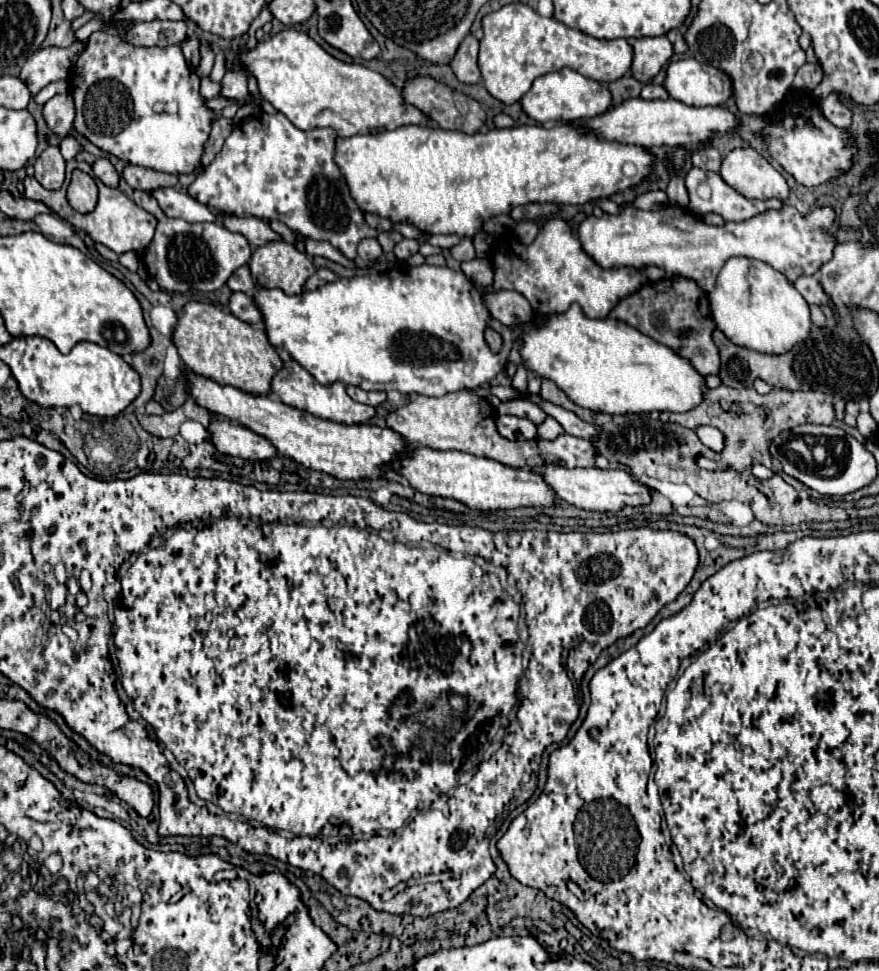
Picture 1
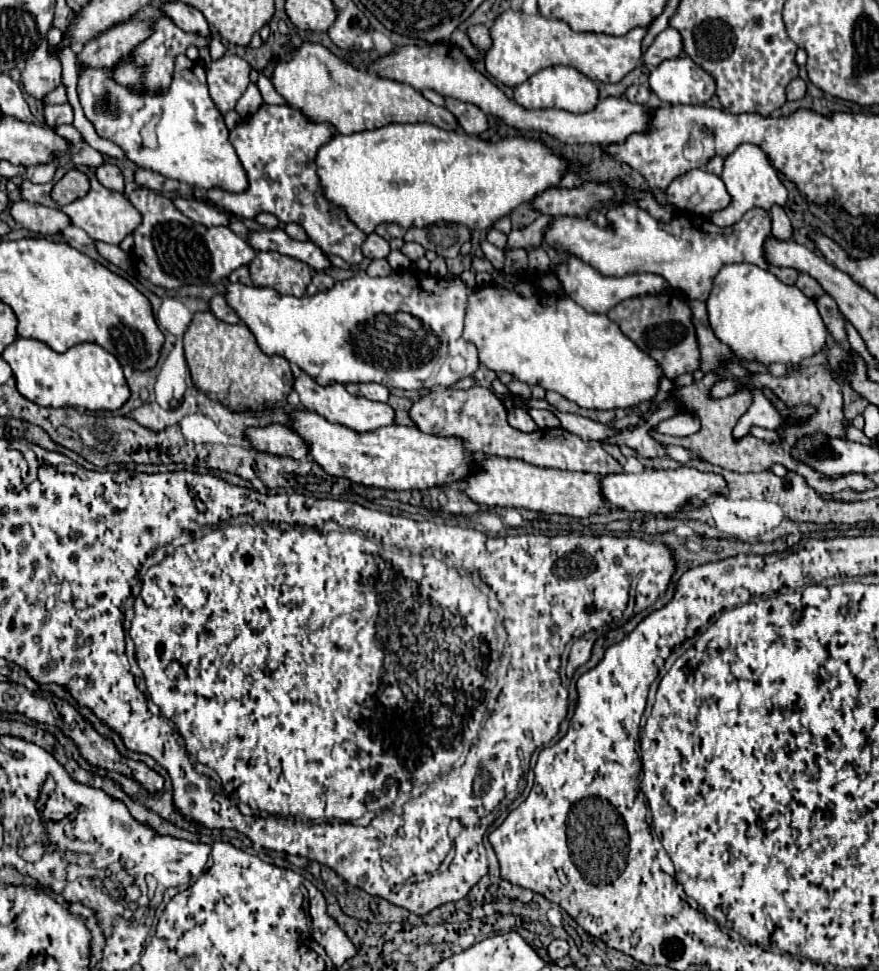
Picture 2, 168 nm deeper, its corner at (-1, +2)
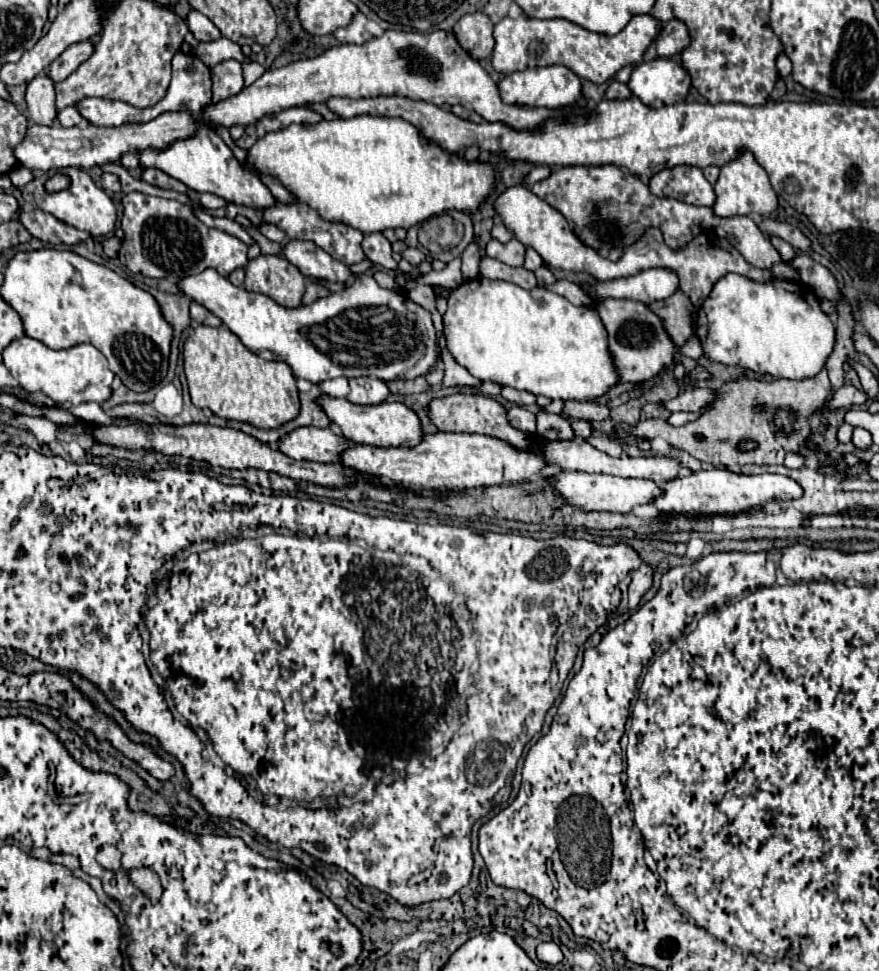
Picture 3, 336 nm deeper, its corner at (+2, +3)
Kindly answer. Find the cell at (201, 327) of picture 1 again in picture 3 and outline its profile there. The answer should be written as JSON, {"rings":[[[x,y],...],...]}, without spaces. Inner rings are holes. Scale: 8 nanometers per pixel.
{"rings":[[[196,326],[184,344],[184,372],[192,404],[208,408],[220,418],[250,422],[250,426],[274,430],[300,414],[296,378],[284,362],[266,362],[246,350],[226,326]]]}

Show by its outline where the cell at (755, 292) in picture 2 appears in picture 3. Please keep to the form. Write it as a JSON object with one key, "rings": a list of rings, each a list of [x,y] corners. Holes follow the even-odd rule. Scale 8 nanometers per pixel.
{"rings":[[[726,274],[716,282],[698,310],[694,332],[700,338],[704,358],[790,380],[816,376],[836,342],[834,324],[808,286],[788,280],[760,284],[738,274]]]}

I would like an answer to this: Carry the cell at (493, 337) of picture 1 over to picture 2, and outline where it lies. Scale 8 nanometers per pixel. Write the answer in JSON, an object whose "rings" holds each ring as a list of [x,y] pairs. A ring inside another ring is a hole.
{"rings":[[[501,285],[481,287],[471,291],[465,317],[463,337],[475,343],[479,361],[495,373],[511,373],[527,385],[539,383],[543,389],[557,391],[569,401],[575,401],[585,409],[627,409],[655,399],[659,393],[659,381],[663,379],[663,367],[645,355],[607,315],[587,313],[569,297],[521,297]]]}

